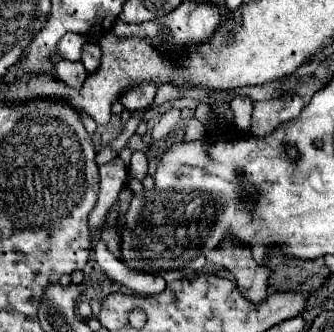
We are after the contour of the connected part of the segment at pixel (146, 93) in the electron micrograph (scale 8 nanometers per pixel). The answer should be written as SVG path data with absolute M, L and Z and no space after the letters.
M143 85L143 87L129 89L129 91L121 97L121 103L123 103L125 109L129 109L129 111L147 111L147 109L151 109L151 105L153 105L155 89L157 89L155 85Z

